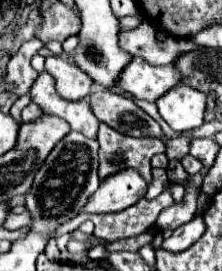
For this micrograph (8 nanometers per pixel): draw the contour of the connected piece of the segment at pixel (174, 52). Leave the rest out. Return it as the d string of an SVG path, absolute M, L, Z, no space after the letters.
M145 19L139 27L131 31L121 31L119 47L133 57L143 57L151 65L167 65L173 63L175 57L179 57L179 53L191 51L195 43L191 43L189 39L171 39L171 37L167 37L161 43L155 39L155 27Z

